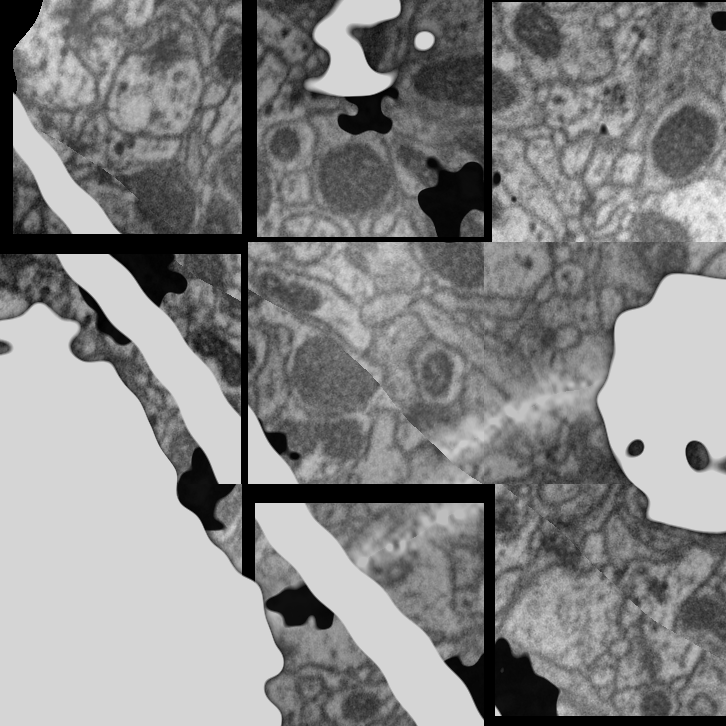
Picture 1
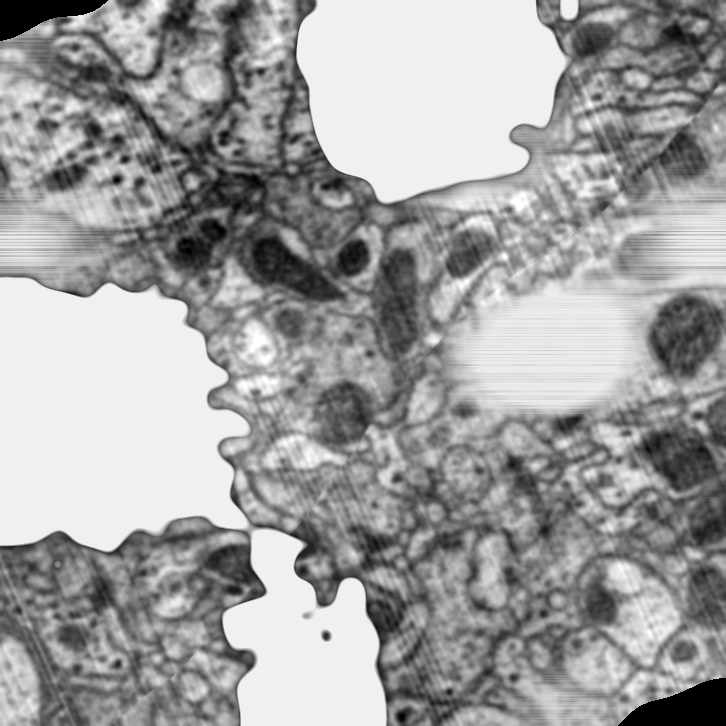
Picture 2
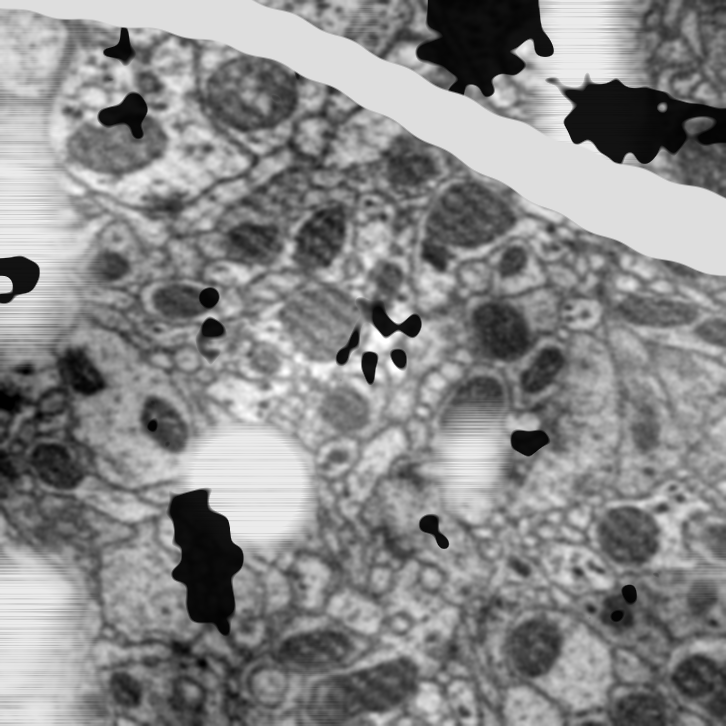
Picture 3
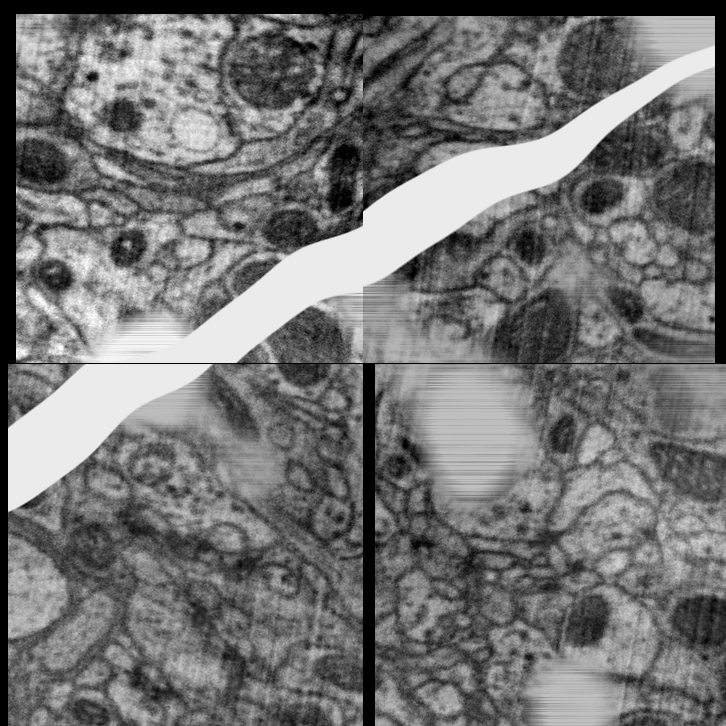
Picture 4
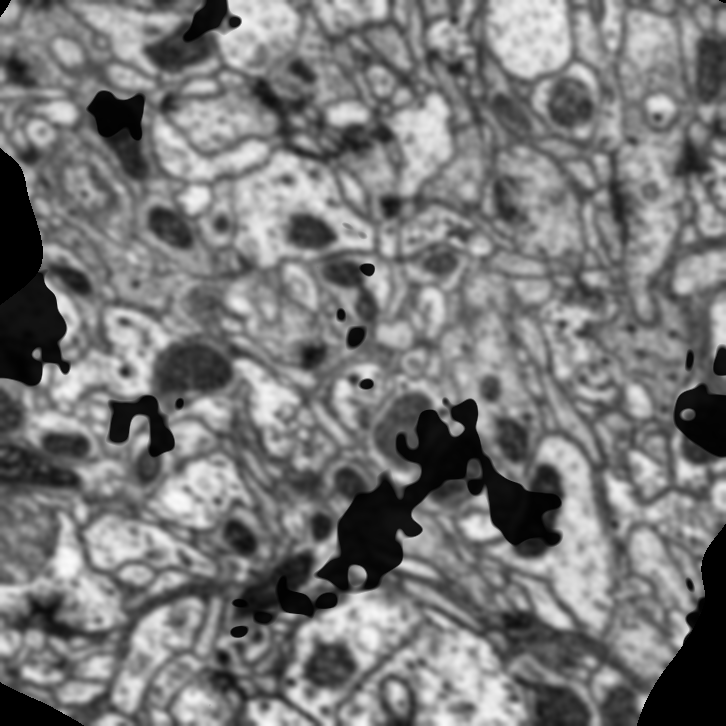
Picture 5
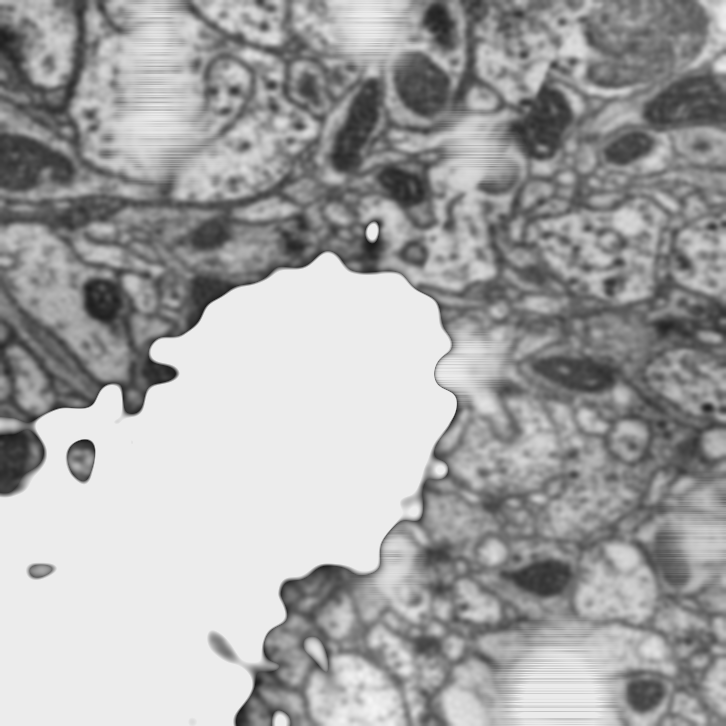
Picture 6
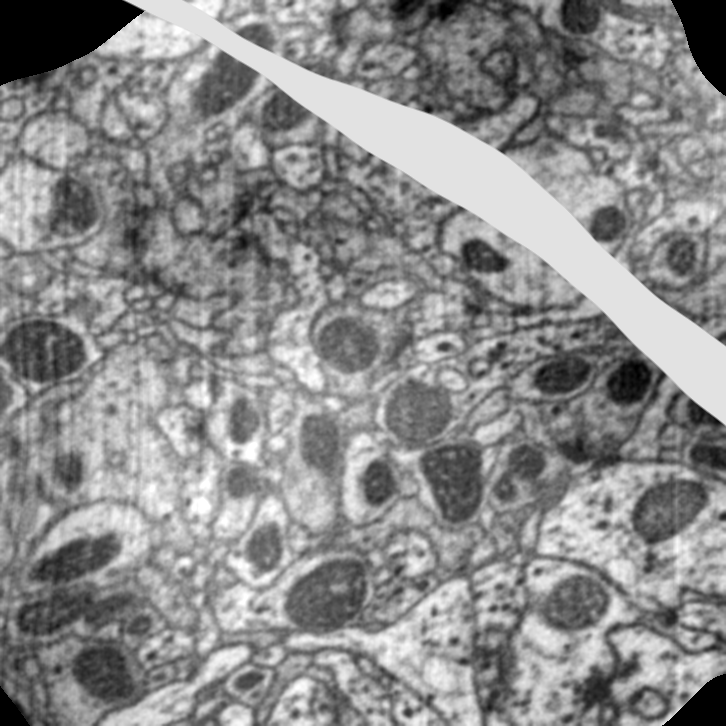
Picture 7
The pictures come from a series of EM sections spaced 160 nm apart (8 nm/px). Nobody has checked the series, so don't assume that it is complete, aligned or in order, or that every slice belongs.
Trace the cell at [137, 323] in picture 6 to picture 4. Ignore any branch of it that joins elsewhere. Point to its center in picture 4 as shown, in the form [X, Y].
[183, 288]

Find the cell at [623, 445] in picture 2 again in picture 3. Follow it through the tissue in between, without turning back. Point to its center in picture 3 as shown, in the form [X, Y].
[645, 534]

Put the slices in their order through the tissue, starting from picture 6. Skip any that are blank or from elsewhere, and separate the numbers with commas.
6, 5, 4, 1, 3, 7, 2

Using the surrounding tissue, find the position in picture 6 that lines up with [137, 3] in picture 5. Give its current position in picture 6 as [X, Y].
[723, 563]

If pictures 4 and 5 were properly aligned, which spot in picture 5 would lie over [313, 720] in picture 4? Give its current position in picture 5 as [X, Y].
[564, 93]

